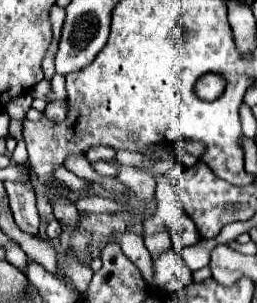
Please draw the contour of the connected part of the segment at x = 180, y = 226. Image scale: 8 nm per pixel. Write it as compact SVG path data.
M168 173L156 177L156 201L158 209L150 219L150 233L158 231L164 225L170 231L176 249L196 245L202 239L196 231L196 225L188 219L188 215L184 215L184 209L178 199L178 189L170 181Z

